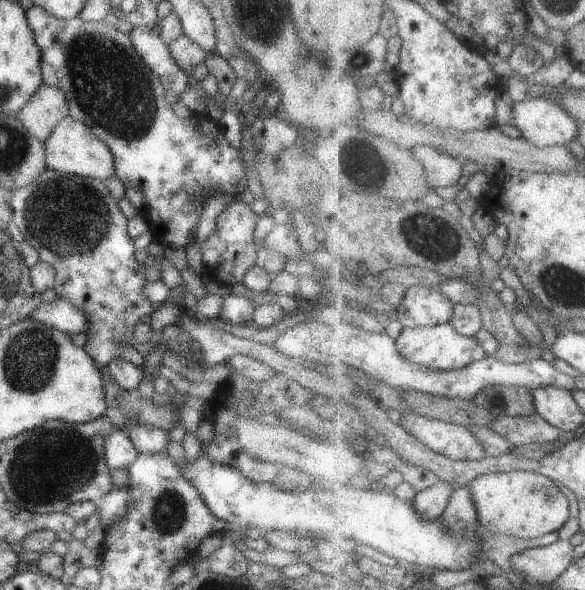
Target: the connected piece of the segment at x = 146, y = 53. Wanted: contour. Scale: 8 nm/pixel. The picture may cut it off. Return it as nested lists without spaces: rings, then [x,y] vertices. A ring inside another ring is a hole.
[[[134,26],[129,34],[136,54],[154,75],[160,77],[165,91],[182,95],[188,89],[188,74],[178,67],[178,63],[170,55],[169,45],[160,39],[157,28]]]

